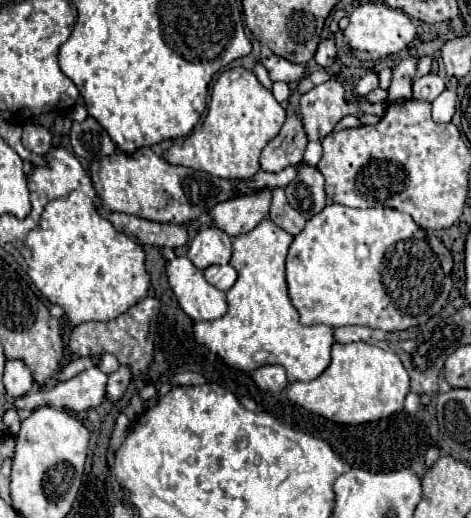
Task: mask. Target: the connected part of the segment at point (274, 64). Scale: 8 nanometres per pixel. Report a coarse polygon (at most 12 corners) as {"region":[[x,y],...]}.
{"region":[[261,50],[261,64],[273,82],[299,82],[303,66]]}

